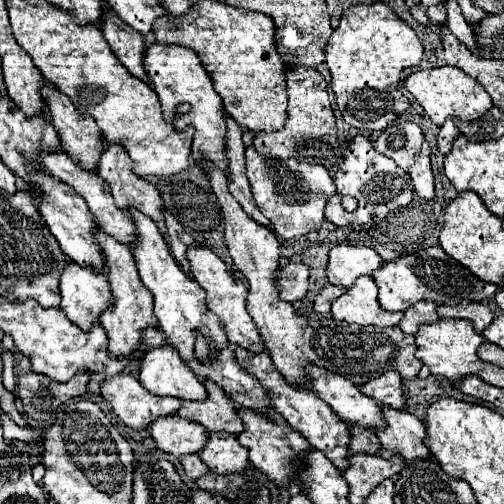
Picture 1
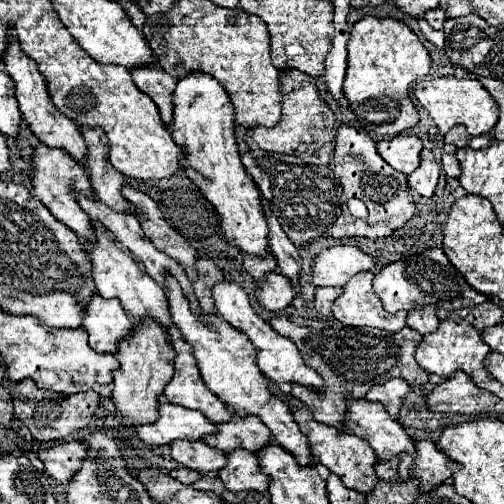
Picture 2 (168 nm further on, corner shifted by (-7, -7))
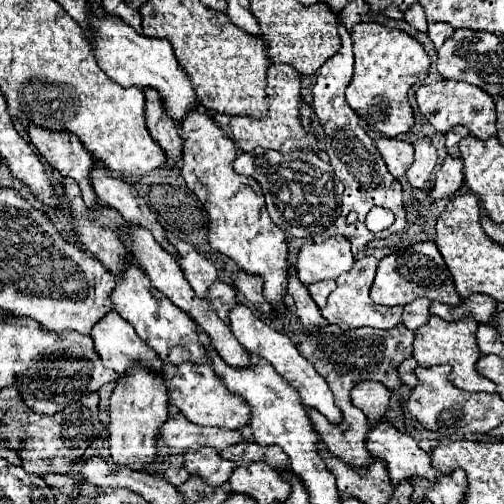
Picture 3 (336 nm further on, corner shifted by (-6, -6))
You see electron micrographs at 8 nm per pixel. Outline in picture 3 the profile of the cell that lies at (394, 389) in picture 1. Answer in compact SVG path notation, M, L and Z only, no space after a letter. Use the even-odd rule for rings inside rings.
M358 382L352 390L352 402L366 414L368 422L376 422L386 414L390 398L392 390L388 390L382 382Z

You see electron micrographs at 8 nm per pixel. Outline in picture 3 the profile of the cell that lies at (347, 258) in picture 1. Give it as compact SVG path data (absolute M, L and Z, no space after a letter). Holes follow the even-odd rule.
M338 236L328 238L322 244L304 244L296 260L298 278L306 286L320 280L336 280L352 266L354 256L350 252L350 242Z

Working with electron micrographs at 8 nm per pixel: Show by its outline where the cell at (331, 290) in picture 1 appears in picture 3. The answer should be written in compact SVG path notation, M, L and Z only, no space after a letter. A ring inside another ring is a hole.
M332 280L332 282L316 282L316 284L312 284L308 288L308 292L310 292L312 300L318 304L318 308L324 308L326 306L326 300L328 300L330 292L334 290L334 286L336 286L336 282Z

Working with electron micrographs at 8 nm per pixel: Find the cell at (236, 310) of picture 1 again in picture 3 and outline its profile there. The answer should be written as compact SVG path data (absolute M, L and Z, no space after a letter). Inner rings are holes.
M236 304L232 306L230 310L230 330L234 332L234 336L238 338L238 342L252 354L258 354L262 358L266 358L274 370L290 382L290 386L300 394L304 406L310 406L310 408L316 408L318 412L322 412L330 422L338 424L340 422L340 410L336 408L334 404L334 396L332 392L328 390L328 384L324 382L324 378L314 370L314 366L300 356L300 352L296 350L296 346L292 344L292 340L286 336L286 334L280 334L276 332L274 328L270 328L268 324L264 324L258 316L254 316L254 312L250 308L246 308L244 304Z

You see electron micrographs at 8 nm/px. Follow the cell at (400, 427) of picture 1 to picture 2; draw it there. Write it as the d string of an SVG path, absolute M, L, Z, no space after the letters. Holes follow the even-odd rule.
M417 441L417 455L401 455L399 465L399 477L401 481L407 481L411 477L419 477L423 483L423 491L431 491L439 487L439 483L447 483L447 479L453 477L455 471L459 471L459 463L453 463L443 451L437 449L433 441Z

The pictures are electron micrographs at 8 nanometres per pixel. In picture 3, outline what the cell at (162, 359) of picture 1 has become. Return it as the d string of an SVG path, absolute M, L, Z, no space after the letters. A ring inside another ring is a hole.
M182 362L176 366L174 378L168 382L168 392L170 392L170 404L176 406L190 422L200 424L200 426L218 426L218 428L232 428L240 430L242 426L248 424L250 410L242 398L236 394L230 394L222 380L214 374L214 368L210 362L206 364L192 364L192 362Z

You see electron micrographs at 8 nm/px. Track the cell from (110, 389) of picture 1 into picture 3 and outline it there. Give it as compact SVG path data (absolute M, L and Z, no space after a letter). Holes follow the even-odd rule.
M174 414L160 428L160 440L176 450L198 450L202 446L210 446L216 450L224 450L226 446L244 440L238 430L226 428L208 428L190 422L184 414Z

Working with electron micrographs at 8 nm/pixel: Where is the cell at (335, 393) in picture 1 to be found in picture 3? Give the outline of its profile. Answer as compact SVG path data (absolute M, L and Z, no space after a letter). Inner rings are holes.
M390 422L370 424L370 432L366 436L366 448L372 456L382 458L386 462L390 480L396 484L410 476L422 476L428 480L436 480L436 468L430 462L430 456L416 444L416 440L408 434L402 434Z

